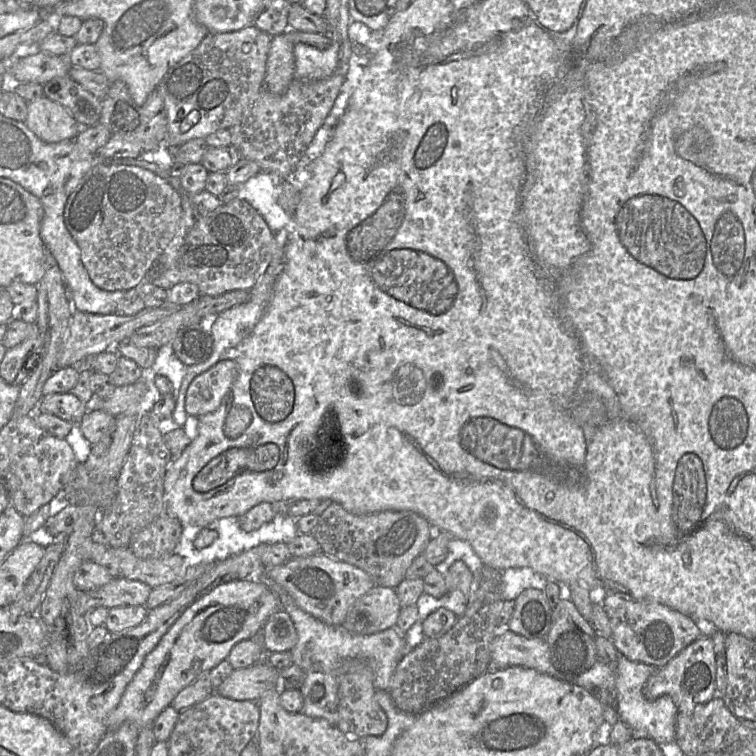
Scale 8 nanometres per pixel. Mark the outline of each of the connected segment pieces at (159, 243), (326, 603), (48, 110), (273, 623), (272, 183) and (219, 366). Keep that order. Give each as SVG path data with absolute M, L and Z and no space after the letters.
M96 165L69 196L64 222L81 250L81 261L91 279L106 291L128 291L146 279L152 267L175 268L187 233L179 193L163 178L135 165Z
M319 553L309 557L293 557L287 563L271 567L267 574L282 587L303 611L329 625L341 625L353 604L375 586L360 568Z
M45 94L26 103L28 114L24 123L42 141L58 143L74 140L79 134L79 123L72 114Z
M283 609L274 612L262 629L262 645L266 653L290 651L297 640L294 623Z
M259 172L238 185L238 198L249 203L264 219L275 235L283 228L287 234L292 225L292 218L278 203L283 179L275 173Z
M222 360L196 376L190 383L185 399L185 411L200 417L215 411L229 393L238 374L233 360Z

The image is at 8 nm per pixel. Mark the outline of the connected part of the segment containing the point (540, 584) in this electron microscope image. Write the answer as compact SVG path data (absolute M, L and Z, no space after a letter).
M529 567L508 568L502 571L501 596L503 600L515 600L527 588L544 590L547 578Z

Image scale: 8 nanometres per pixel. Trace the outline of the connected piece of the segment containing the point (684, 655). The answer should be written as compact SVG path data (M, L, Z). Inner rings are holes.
M701 635L687 645L674 658L662 667L656 668L647 679L643 694L648 700L655 700L669 695L678 712L691 714L696 705L705 703L715 696L716 689L716 654L711 636Z

